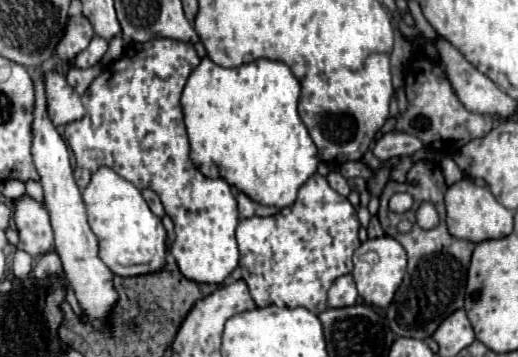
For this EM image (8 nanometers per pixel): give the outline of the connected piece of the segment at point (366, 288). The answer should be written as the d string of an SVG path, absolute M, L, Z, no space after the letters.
M390 236L366 240L354 252L354 270L352 270L352 276L354 276L354 282L356 282L358 294L362 296L362 300L366 304L372 304L372 306L378 306L378 308L386 308L392 302L398 286L402 284L404 272L406 272L406 252Z

